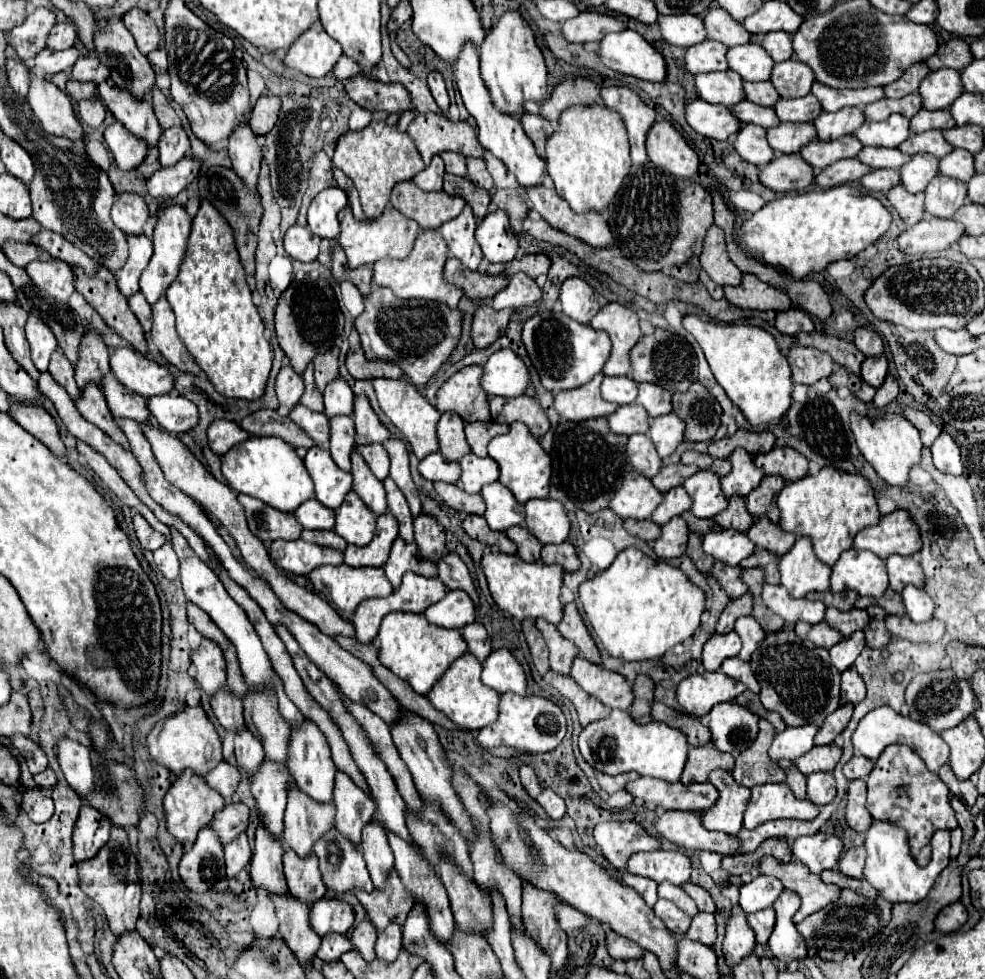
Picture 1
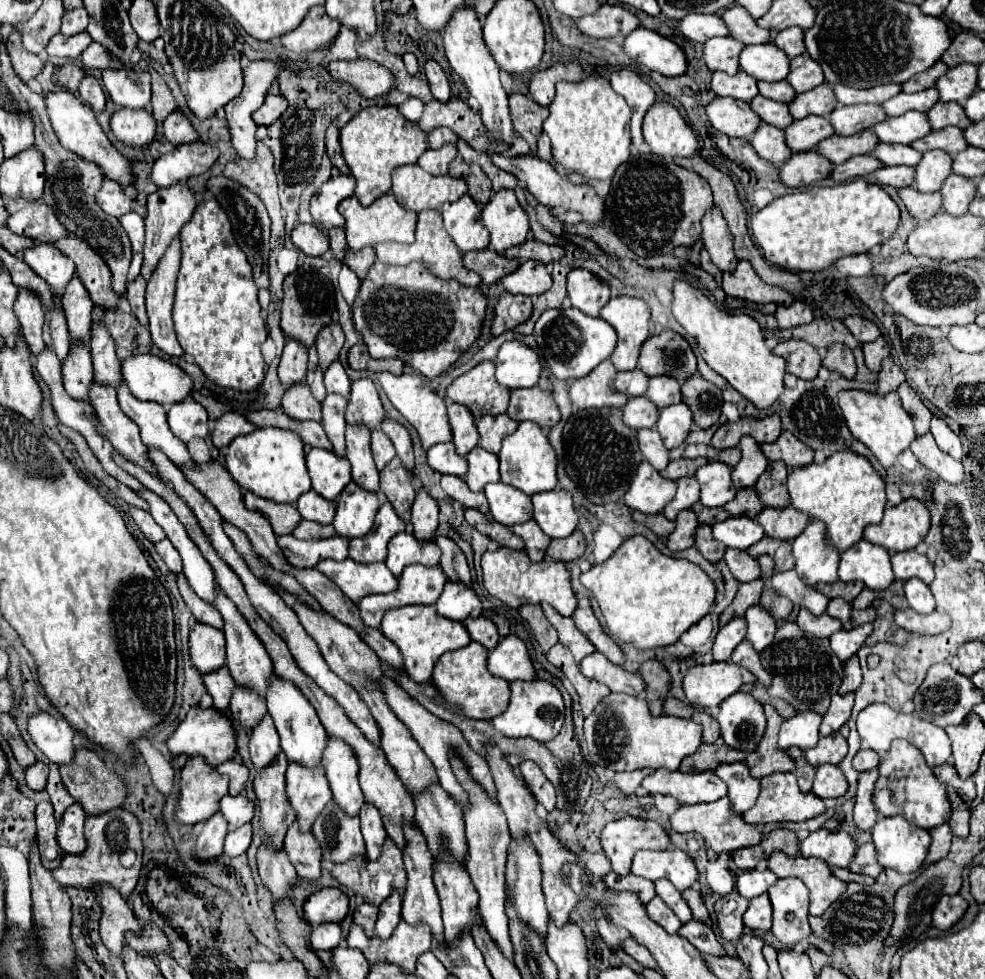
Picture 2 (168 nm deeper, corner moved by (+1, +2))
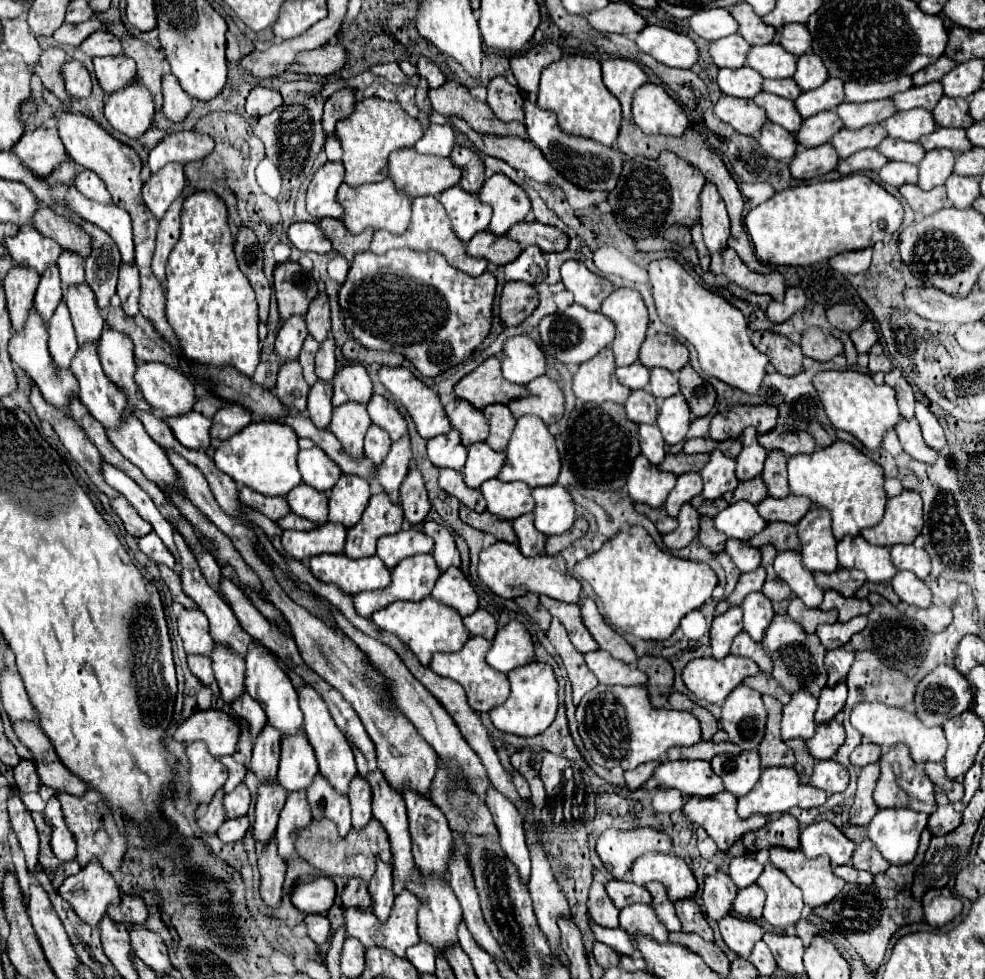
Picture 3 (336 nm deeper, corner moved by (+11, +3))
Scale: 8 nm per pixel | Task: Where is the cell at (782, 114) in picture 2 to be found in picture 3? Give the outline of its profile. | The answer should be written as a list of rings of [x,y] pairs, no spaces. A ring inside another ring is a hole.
[[[760,92],[752,98],[760,108],[764,108],[766,118],[774,124],[780,124],[782,128],[786,128],[788,132],[796,132],[796,128],[800,128],[802,118],[794,108],[794,102],[788,102],[776,94],[768,94],[768,92]]]

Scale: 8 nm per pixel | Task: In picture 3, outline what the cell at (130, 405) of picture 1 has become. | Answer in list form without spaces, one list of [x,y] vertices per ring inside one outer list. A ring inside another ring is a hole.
[[[82,284],[80,288],[68,288],[66,292],[66,304],[72,314],[72,322],[76,328],[78,344],[84,348],[88,344],[96,344],[102,334],[104,318],[96,304],[96,296],[88,284]]]

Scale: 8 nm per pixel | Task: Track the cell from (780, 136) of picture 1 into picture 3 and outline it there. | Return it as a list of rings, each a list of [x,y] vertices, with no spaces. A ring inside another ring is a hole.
[[[828,110],[802,120],[802,126],[794,136],[800,146],[810,148],[810,146],[826,144],[838,130],[842,130],[840,118],[832,110]]]

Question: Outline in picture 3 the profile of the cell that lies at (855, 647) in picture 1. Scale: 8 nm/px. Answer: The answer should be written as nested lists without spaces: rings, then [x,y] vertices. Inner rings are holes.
[[[856,616],[856,618],[852,618],[846,624],[842,624],[842,622],[822,624],[816,630],[816,634],[818,634],[818,638],[820,638],[820,642],[822,642],[822,646],[826,650],[836,650],[836,648],[848,644],[850,638],[852,638],[852,634],[862,632],[866,628],[866,620],[868,620],[866,616]]]

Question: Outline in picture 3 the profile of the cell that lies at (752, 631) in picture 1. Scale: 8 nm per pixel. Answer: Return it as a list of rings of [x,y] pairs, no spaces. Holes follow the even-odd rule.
[[[762,592],[748,594],[742,602],[742,610],[744,610],[744,630],[752,636],[752,640],[762,642],[766,628],[770,626],[774,616],[770,600]]]

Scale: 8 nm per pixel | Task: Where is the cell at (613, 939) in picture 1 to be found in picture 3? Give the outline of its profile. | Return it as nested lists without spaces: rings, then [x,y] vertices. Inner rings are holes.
[[[594,882],[588,898],[588,916],[592,922],[604,928],[618,928],[618,908],[612,904],[608,894],[604,892],[604,884]]]

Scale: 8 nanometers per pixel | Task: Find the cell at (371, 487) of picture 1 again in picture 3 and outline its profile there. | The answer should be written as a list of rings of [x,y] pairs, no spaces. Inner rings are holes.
[[[344,404],[334,408],[334,416],[330,422],[330,432],[340,440],[344,452],[350,458],[362,458],[362,440],[370,426],[370,416],[364,404]]]

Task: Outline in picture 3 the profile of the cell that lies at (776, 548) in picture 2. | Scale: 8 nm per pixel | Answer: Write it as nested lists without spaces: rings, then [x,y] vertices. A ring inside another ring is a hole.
[[[770,522],[760,534],[756,534],[750,544],[754,548],[760,548],[764,544],[772,544],[778,552],[794,550],[798,552],[800,542],[796,540],[796,528],[792,524],[780,524],[780,522]]]

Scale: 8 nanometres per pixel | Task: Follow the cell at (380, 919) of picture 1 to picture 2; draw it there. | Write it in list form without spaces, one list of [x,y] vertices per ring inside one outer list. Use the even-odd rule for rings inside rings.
[[[386,837],[386,845],[382,847],[378,861],[366,859],[366,865],[358,865],[356,861],[352,867],[334,865],[332,875],[354,893],[360,893],[364,901],[376,905],[380,905],[392,889],[402,891],[406,885],[402,851],[394,845],[394,841],[390,841],[390,837]]]

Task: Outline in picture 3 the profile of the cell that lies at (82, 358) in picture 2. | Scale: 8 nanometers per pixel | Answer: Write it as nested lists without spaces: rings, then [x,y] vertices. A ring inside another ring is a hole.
[[[64,302],[56,308],[52,320],[48,322],[48,332],[50,332],[48,346],[50,346],[50,356],[54,364],[60,370],[70,368],[70,362],[78,352],[78,342],[76,342],[72,320],[70,320],[70,312]]]

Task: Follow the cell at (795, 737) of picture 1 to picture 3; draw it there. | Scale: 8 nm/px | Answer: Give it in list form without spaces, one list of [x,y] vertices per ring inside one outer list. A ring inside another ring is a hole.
[[[796,692],[792,700],[784,706],[782,714],[782,740],[802,738],[808,740],[814,736],[814,712],[816,712],[816,700],[808,696],[808,692]]]

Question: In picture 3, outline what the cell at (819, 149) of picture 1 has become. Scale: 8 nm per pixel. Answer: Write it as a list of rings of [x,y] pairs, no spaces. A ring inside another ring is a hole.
[[[872,124],[860,130],[840,130],[836,136],[832,136],[828,144],[838,152],[840,158],[848,158],[858,150],[876,148],[876,144],[880,144],[880,140],[884,138],[886,138],[884,128],[880,124]]]

